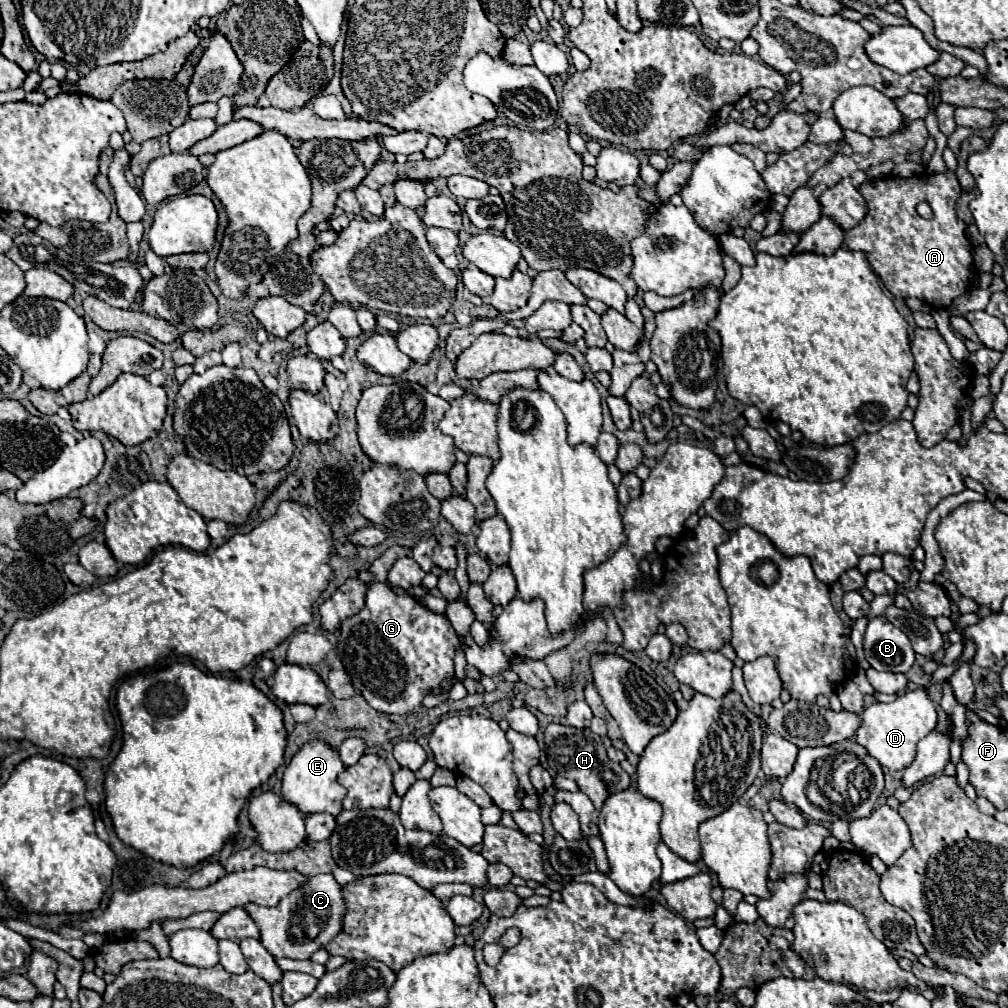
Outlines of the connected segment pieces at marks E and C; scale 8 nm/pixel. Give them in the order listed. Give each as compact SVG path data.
M324 740L306 742L290 760L282 778L282 796L284 800L296 804L304 814L312 812L330 812L338 816L342 812L342 800L346 796L346 788L338 784L338 774L346 770L344 762L336 748L326 744Z
M316 874L308 876L306 884L284 896L278 906L268 908L250 902L244 908L256 920L262 934L260 942L272 956L308 960L312 952L320 950L328 940L332 940L332 936L336 936L336 932L340 932L340 920L344 916L342 886L332 874Z

